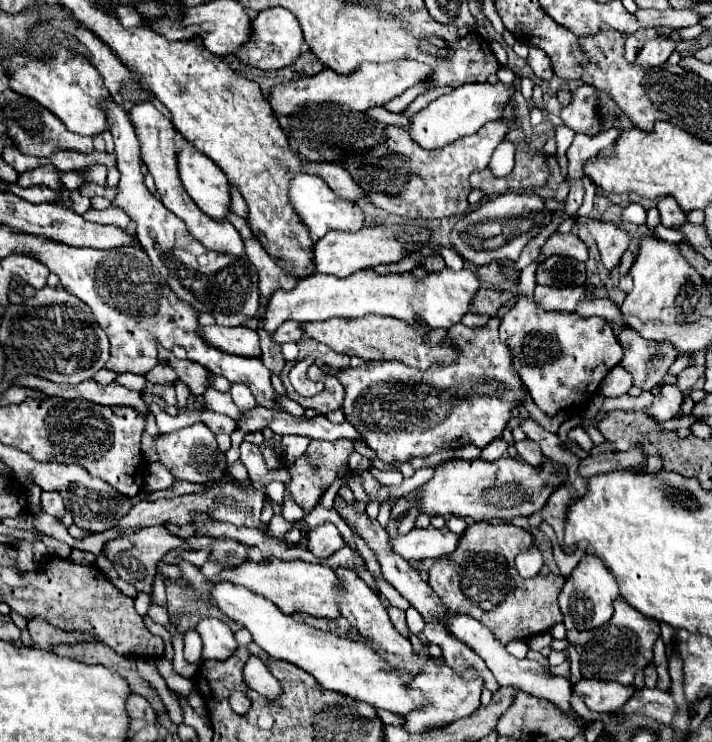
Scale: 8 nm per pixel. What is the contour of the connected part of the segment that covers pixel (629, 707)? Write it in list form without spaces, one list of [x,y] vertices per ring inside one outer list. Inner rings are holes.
[[[642,689],[636,691],[634,697],[624,705],[624,713],[644,713],[654,717],[658,723],[670,725],[676,713],[676,703],[670,693],[660,689]]]

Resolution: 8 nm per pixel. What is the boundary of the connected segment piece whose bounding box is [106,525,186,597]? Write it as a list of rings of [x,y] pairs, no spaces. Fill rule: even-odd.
[[[162,525],[156,527],[146,527],[136,535],[128,535],[128,537],[120,537],[114,541],[106,543],[106,557],[114,563],[114,569],[118,571],[118,575],[128,581],[130,585],[134,585],[138,591],[144,591],[146,595],[152,597],[152,583],[154,583],[154,575],[156,575],[156,567],[158,561],[176,547],[184,547],[184,541],[176,535],[170,535]]]

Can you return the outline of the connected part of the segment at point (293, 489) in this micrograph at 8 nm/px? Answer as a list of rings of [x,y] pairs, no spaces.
[[[314,439],[314,441],[310,441],[308,451],[292,467],[288,467],[292,473],[292,481],[286,483],[286,489],[294,495],[296,503],[306,513],[310,513],[312,507],[320,501],[326,487],[336,479],[338,469],[348,463],[350,451],[354,451],[354,449],[352,449],[352,441],[348,441],[348,439],[336,439],[336,441],[316,441]]]

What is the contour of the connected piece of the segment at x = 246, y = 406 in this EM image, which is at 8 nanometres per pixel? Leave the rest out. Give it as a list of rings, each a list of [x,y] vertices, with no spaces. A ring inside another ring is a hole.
[[[232,385],[232,401],[236,403],[236,407],[240,411],[250,411],[256,407],[256,401],[254,401],[254,395],[250,393],[250,389],[246,389],[246,385]]]

